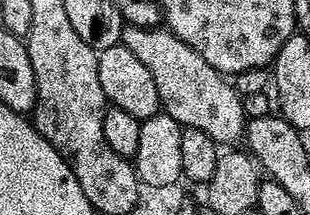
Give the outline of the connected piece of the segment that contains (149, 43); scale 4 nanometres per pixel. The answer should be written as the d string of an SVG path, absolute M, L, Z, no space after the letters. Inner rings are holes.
M124 26L120 44L135 54L155 79L164 114L174 117L182 128L199 128L219 145L233 145L244 136L247 116L244 100L232 82L208 65L189 45L179 41L165 27L143 28Z

